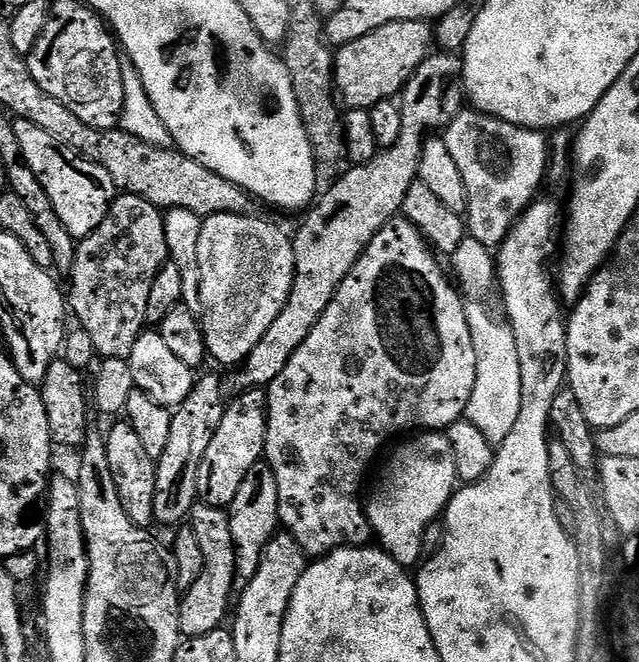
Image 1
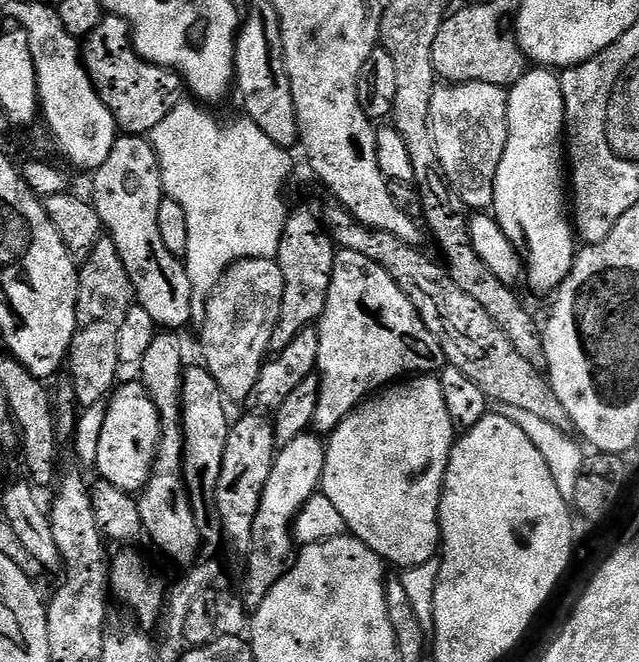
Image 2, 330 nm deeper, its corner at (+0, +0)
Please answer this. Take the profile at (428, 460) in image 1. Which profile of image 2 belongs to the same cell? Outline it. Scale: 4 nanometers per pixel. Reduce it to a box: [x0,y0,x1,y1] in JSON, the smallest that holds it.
[322,374,454,570]

